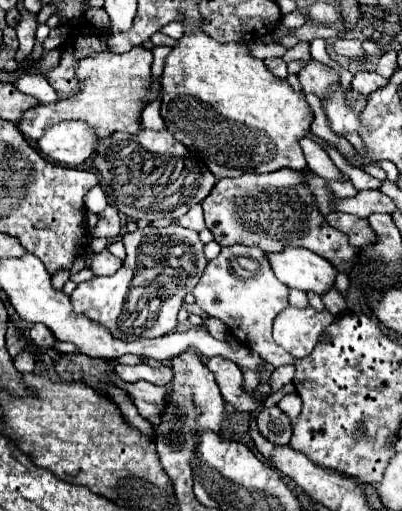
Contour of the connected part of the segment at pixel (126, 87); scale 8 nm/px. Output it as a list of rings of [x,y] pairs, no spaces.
[[[135,46],[125,54],[97,52],[91,58],[85,58],[77,66],[77,76],[83,82],[81,92],[75,98],[59,100],[55,104],[39,104],[27,110],[25,118],[19,122],[19,128],[25,138],[39,140],[51,124],[59,120],[83,120],[95,128],[99,138],[107,138],[113,132],[141,132],[141,112],[153,100],[161,100],[161,90],[151,90],[153,74],[153,52],[143,46]]]

